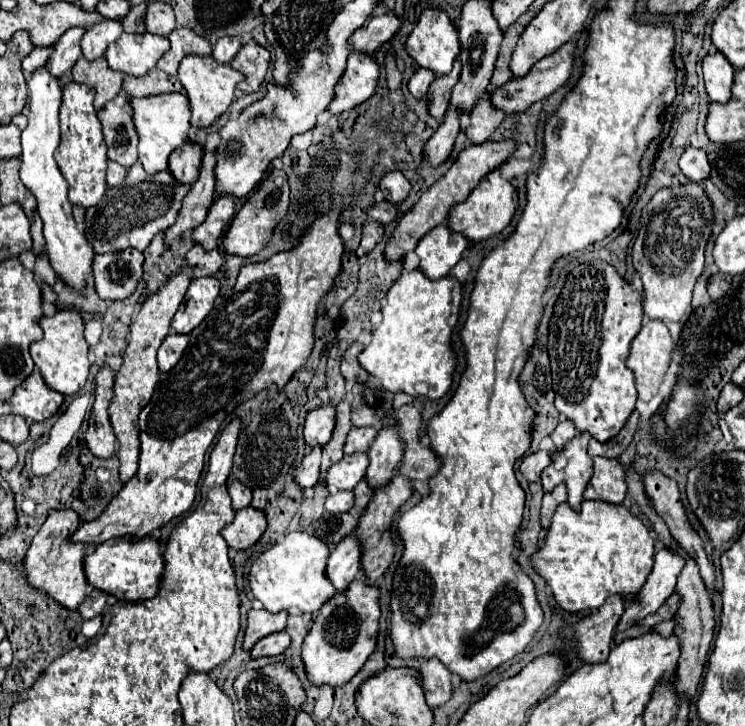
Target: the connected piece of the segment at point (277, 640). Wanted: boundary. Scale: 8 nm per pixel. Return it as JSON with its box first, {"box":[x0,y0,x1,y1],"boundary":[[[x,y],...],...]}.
{"box":[251,631,291,657],"boundary":[[[285,631],[279,633],[271,633],[267,637],[263,637],[259,643],[255,643],[255,647],[251,649],[251,657],[271,657],[271,655],[281,655],[287,647],[291,645],[291,639]]]}

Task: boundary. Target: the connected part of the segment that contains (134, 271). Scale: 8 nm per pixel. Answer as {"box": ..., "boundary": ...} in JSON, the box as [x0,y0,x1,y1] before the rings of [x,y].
{"box":[93,249,143,301],"boundary":[[[137,249],[95,255],[93,259],[95,291],[105,301],[127,299],[135,291],[143,275],[141,265],[143,265],[143,253],[139,253]]]}

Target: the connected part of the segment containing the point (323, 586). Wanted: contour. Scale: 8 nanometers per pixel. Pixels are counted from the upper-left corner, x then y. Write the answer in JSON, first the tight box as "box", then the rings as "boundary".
{"box":[249,533,335,613],"boundary":[[[287,533],[253,561],[249,571],[249,587],[253,597],[259,599],[271,613],[279,613],[283,609],[287,611],[291,607],[297,607],[301,613],[319,611],[323,603],[335,593],[325,575],[329,553],[331,551],[327,543],[309,533]]]}

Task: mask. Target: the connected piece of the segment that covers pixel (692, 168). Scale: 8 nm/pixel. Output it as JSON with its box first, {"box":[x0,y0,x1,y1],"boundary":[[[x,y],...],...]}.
{"box":[679,147,711,183],"boundary":[[[687,147],[685,153],[679,159],[679,167],[683,171],[683,175],[695,183],[701,183],[703,179],[709,177],[711,167],[709,167],[709,159],[707,153],[695,147]]]}

